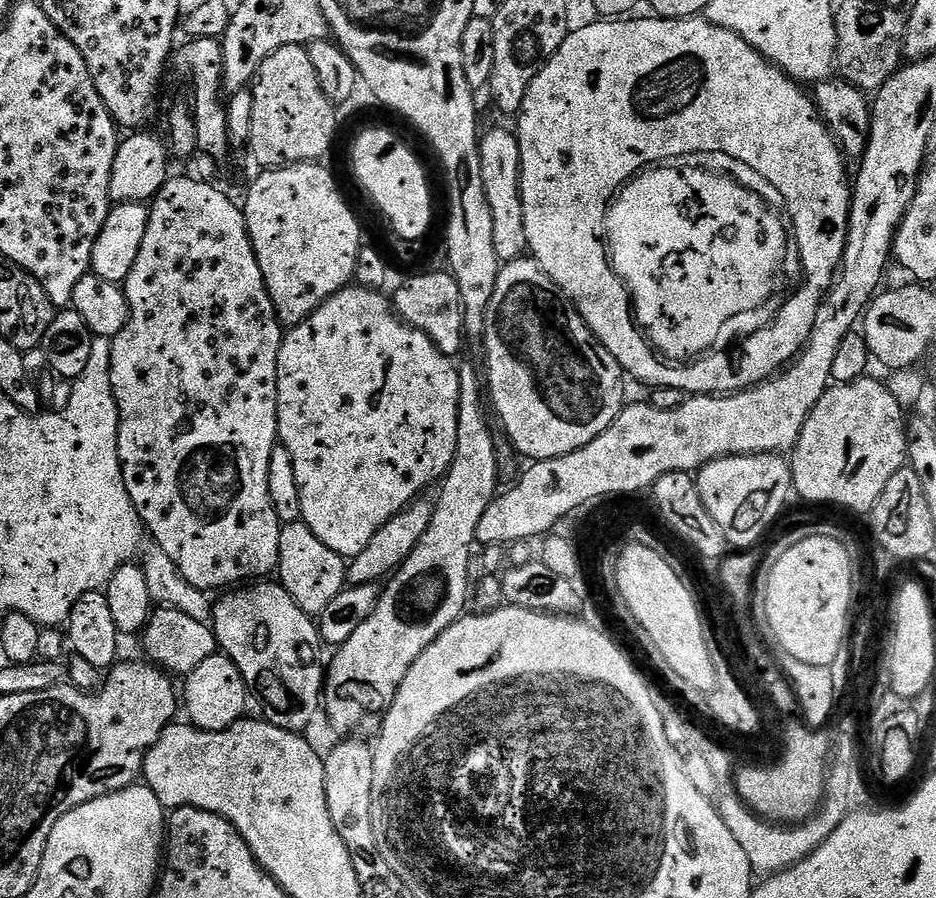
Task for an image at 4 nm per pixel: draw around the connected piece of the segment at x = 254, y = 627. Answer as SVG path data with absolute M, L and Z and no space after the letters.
M262 582L252 590L227 593L213 605L212 629L219 649L238 666L249 693L262 704L263 717L272 725L291 732L305 733L322 706L326 662L320 650L324 648L317 623L294 602L278 582Z

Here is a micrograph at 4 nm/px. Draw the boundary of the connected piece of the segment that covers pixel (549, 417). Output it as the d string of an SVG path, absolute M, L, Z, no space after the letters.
M521 258L501 263L486 314L482 347L488 359L486 392L491 407L492 404L496 407L496 416L513 446L522 455L529 456L529 461L565 456L594 442L594 438L601 436L626 406L624 369L614 354L598 342L576 307L564 297L537 260Z

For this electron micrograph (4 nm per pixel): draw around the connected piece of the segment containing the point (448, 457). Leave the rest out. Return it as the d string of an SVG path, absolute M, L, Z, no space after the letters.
M349 286L343 288L338 294L334 294L322 306L318 306L318 310L314 310L314 314L310 314L302 323L289 327L284 334L284 341L278 350L278 440L286 450L290 450L290 459L294 462L294 478L298 478L298 498L302 498L302 514L300 520L310 526L310 530L314 530L314 534L318 534L318 538L322 538L322 542L326 542L326 546L330 546L330 550L337 552L339 556L351 558L362 554L362 550L366 550L370 538L374 538L374 534L378 534L378 530L382 530L382 526L386 526L386 522L390 522L390 518L394 518L399 512L407 508L413 500L417 499L432 483L443 481L448 475L448 468L454 462L454 450L458 446L458 398L460 397L460 374L457 365L454 363L453 357L442 354L442 350L438 350L434 346L434 342L430 342L430 338L426 334L422 334L416 328L404 323L394 311L394 304L391 299L384 297L383 291L372 291L369 288L359 286Z

